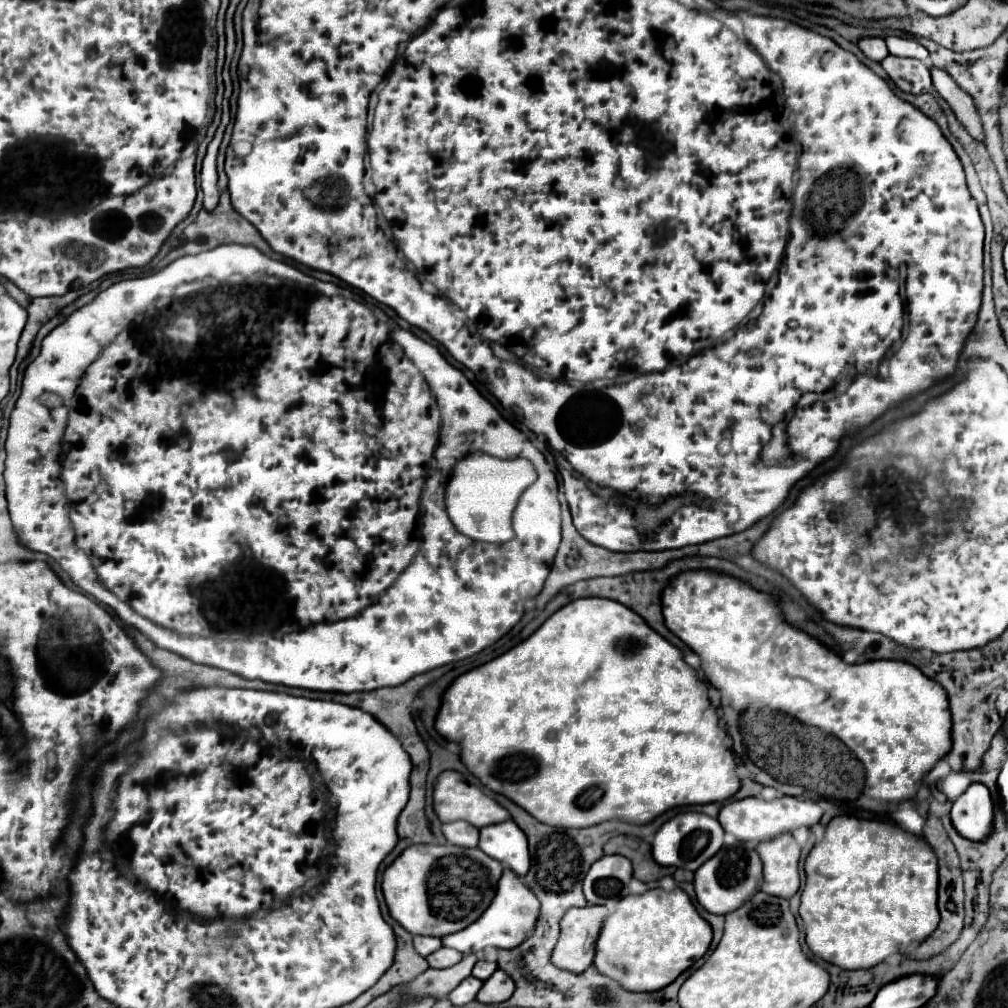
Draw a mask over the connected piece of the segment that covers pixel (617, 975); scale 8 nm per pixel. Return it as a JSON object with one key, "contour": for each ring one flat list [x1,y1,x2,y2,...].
{"contour":[[649,889,643,895,627,895,621,903,615,905,615,911,605,919,601,927,601,935,595,947,593,965,601,975,609,975,613,981,627,987,627,991,655,991,673,983,687,967,691,967,697,959,701,959,711,943,711,925,697,913,689,895,681,889,665,891,665,889]]}

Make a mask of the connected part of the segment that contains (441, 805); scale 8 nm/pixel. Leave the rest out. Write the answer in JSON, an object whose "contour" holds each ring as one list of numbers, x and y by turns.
{"contour":[[443,771,437,777,437,785,433,791,433,801,435,801,435,813,441,819,441,823,451,823,451,821,469,821,475,827,487,827,495,823,509,821,509,811,501,807,495,799,485,795,477,785,471,785,463,779,461,773,457,771]]}

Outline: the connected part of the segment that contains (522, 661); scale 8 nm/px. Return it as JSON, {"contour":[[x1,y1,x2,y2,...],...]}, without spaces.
{"contour":[[601,597,575,599,567,603,557,613,553,613,527,641,523,641,523,645,517,645,505,655,459,675,443,695,435,729,447,741,457,741,461,745,461,761,485,787,513,799,529,815,553,827,593,827,611,819,621,819,633,825,647,825,669,809,725,801,741,789,735,755,725,745,727,733,719,727,719,715,707,695,707,685,697,677,697,671,687,667,681,651,667,643,667,639,663,639,657,631,653,631,637,613,629,611,629,607,617,601]]}

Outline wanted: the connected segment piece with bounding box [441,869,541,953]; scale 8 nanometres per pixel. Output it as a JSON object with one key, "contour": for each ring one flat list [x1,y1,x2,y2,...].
{"contour":[[505,869,503,877,499,879,497,893,495,893,491,905,485,909,485,913,469,927,465,927,457,933,445,935,441,941,445,947,453,947,461,953,477,953,477,951,483,951,485,947,513,949,513,947,521,945,527,939,527,933,535,927,539,909,541,909,541,903,537,903,537,897,533,895,533,891,529,891,529,887,525,887,513,871]]}

